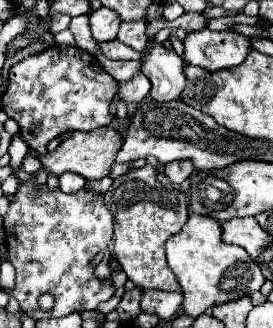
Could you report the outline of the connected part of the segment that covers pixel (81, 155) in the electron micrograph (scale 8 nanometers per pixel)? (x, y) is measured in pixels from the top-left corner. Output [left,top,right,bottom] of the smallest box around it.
[38,127,122,179]

